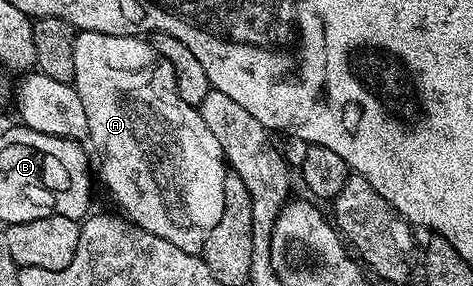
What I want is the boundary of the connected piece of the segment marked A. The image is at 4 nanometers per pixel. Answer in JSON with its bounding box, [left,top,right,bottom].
[73,31,228,255]

